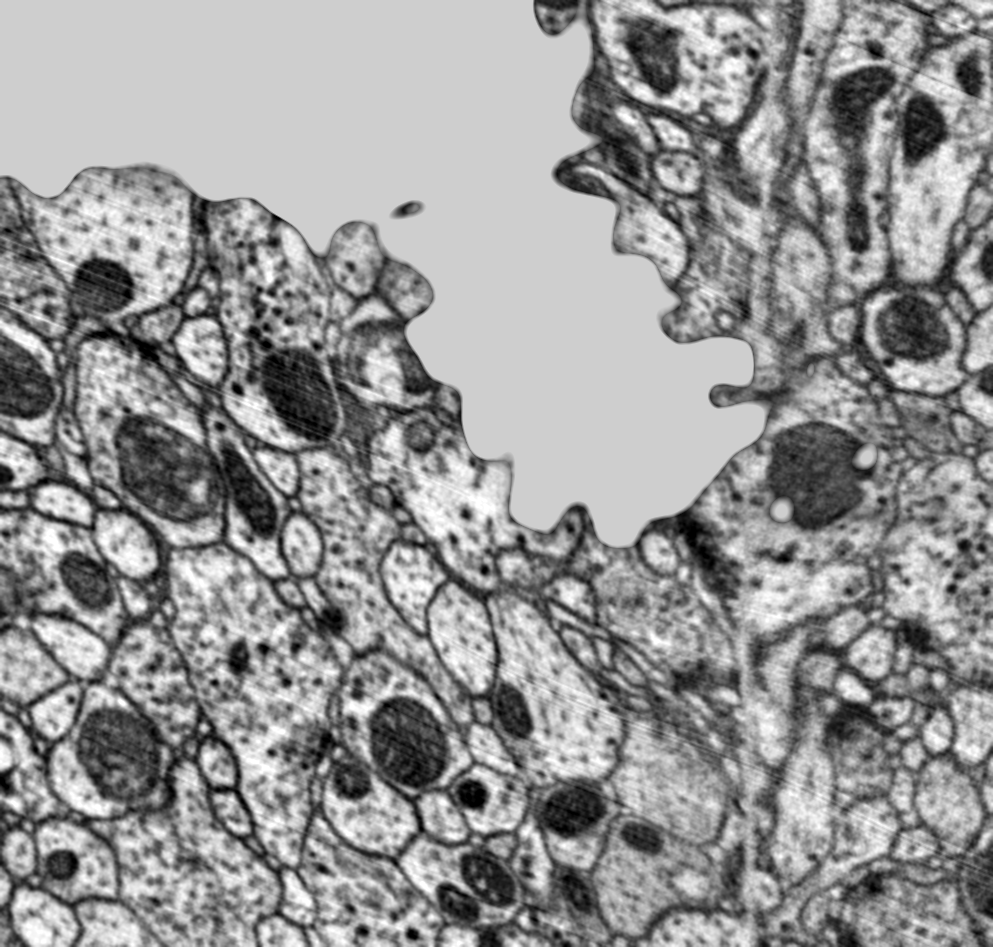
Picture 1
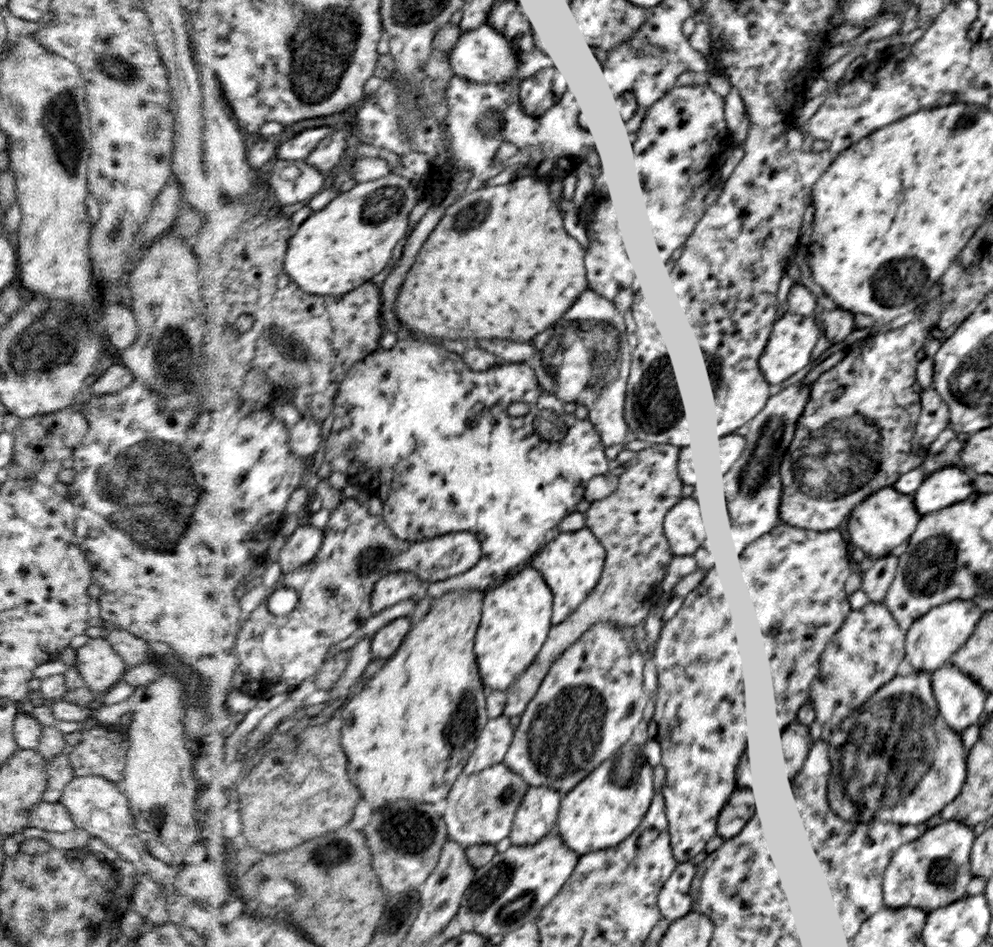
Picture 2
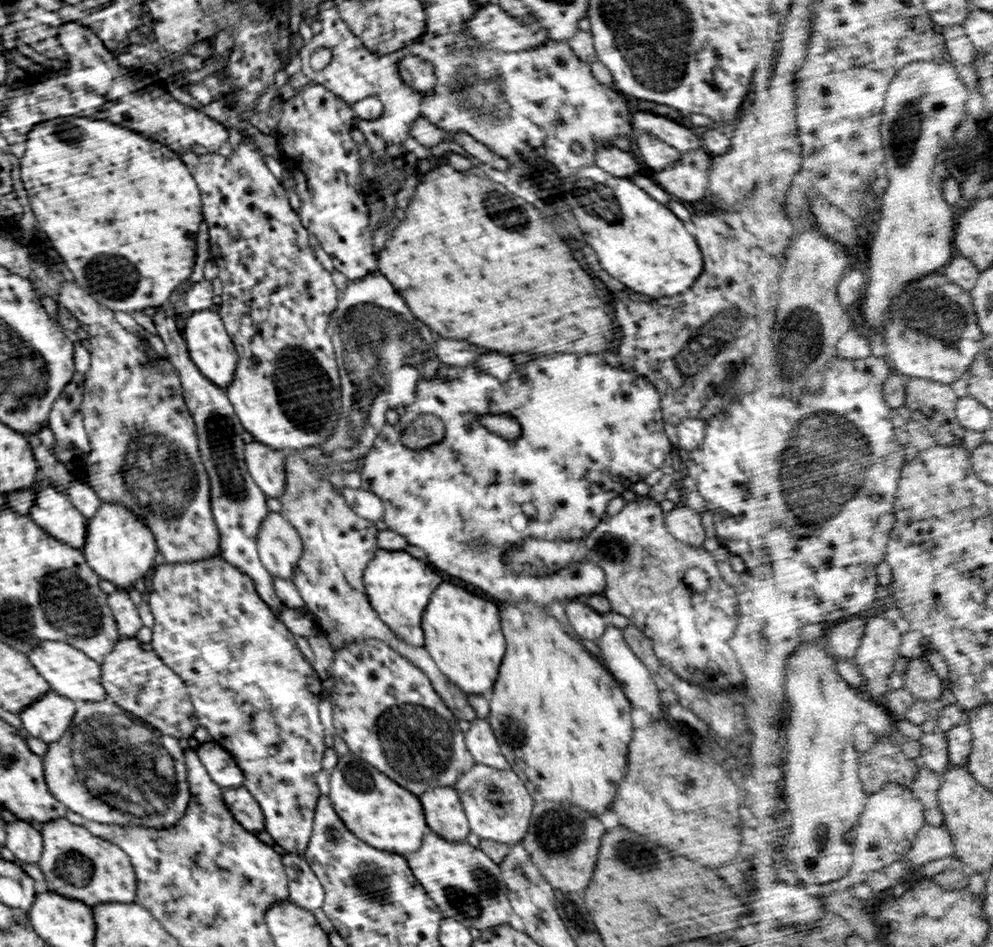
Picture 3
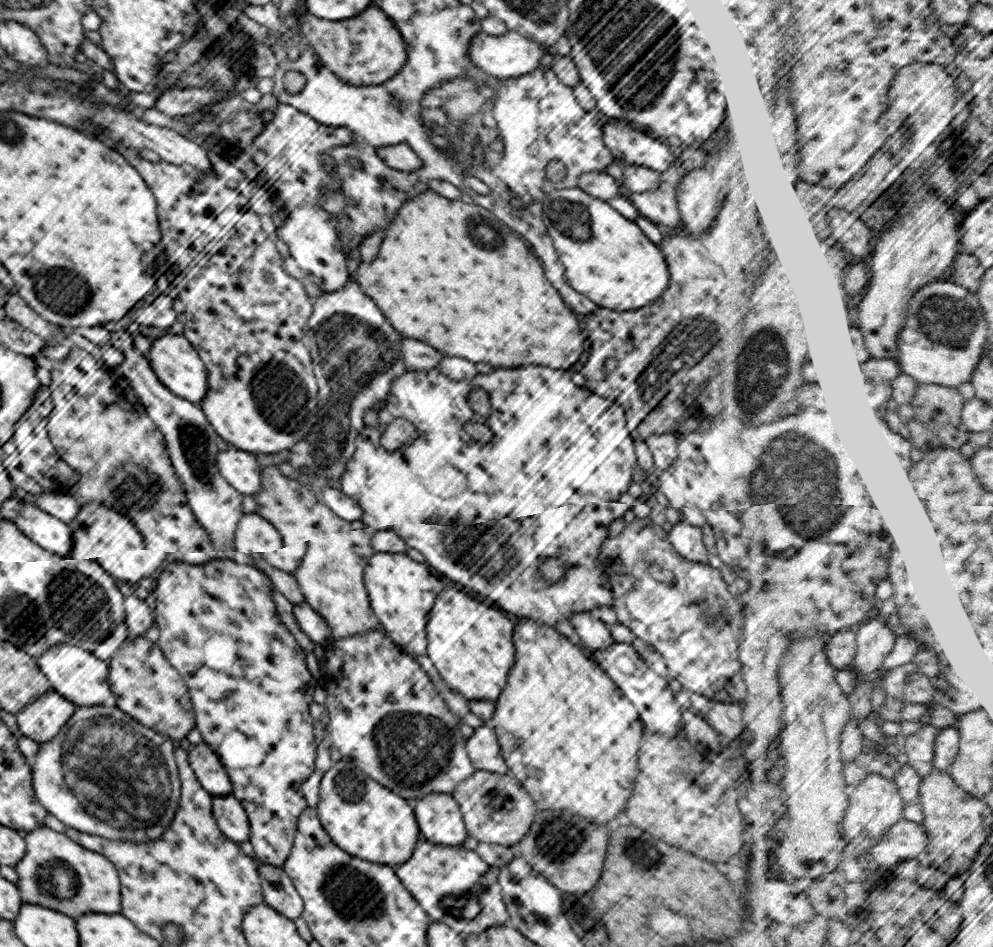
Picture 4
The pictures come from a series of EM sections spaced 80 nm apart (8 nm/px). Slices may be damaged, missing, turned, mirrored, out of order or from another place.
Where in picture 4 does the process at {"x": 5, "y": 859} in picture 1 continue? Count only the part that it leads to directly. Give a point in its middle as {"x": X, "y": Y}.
{"x": 5, "y": 845}

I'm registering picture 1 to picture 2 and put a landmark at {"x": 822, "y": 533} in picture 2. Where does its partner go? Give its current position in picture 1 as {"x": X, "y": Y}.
{"x": 192, "y": 553}

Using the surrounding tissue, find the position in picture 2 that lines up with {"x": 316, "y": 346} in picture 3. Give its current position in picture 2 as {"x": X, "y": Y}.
{"x": 649, "y": 358}

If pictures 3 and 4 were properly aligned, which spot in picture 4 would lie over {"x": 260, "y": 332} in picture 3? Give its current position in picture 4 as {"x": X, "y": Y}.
{"x": 230, "y": 345}

